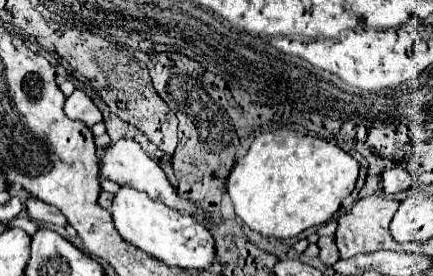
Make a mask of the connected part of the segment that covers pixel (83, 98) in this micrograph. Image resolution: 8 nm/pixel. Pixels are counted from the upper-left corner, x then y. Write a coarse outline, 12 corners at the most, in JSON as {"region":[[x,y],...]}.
{"region":[[82,89],[66,99],[64,111],[86,127],[102,121],[102,113]]}

